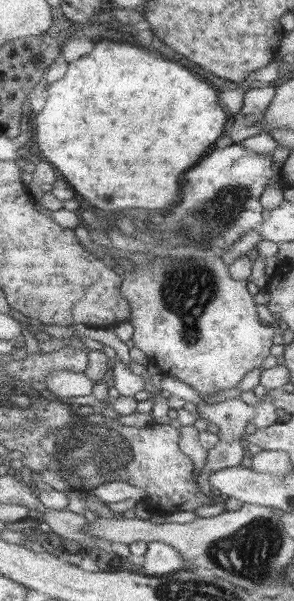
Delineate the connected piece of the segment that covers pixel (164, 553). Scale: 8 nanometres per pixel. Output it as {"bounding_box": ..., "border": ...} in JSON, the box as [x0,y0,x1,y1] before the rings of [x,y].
{"bounding_box":[143,541,184,576],"border":[[[152,541],[148,545],[143,569],[147,576],[160,576],[183,570],[184,555],[172,545],[162,541]]]}

